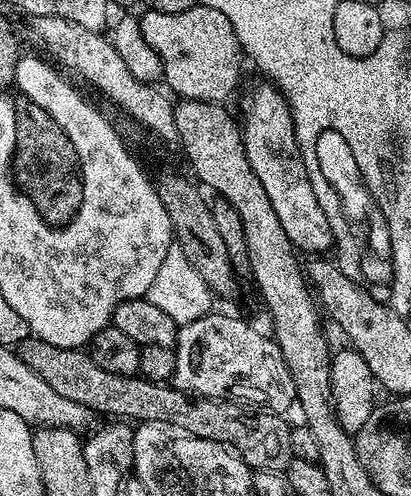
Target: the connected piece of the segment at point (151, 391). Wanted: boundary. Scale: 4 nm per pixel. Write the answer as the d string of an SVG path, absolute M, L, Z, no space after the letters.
M35 337L23 339L18 345L18 354L21 361L42 377L56 394L88 407L92 413L98 411L108 415L104 417L115 417L120 421L162 421L178 425L189 435L227 445L256 471L283 472L293 460L290 447L292 427L271 410L249 409L227 399L193 397L174 386L161 385L136 375L115 375L98 366L87 350L50 345Z

